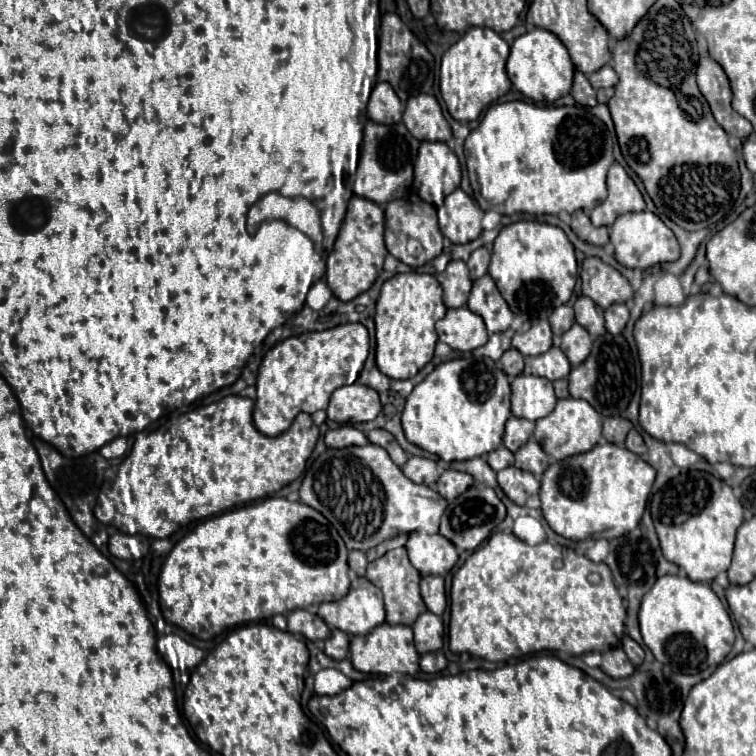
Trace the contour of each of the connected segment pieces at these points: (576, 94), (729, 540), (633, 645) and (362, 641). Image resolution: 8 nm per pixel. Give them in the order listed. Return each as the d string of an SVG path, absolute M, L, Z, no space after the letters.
M575 72L575 82L573 82L573 88L571 88L571 96L581 106L589 106L589 108L597 106L595 90L593 90L593 86L589 84L589 80L581 72Z
M683 472L669 480L657 494L651 498L651 516L653 524L661 542L663 556L683 568L691 582L713 582L717 574L725 572L731 564L733 556L733 540L737 528L743 524L743 506L735 498L731 486L727 486L723 480L715 478L709 472Z
M623 636L621 644L623 644L623 650L625 650L625 654L629 656L629 660L631 660L635 666L639 666L639 664L643 662L643 658L645 658L643 648L641 648L633 638L629 638L629 636Z
M383 622L367 636L351 638L351 664L355 670L365 674L401 674L401 676L415 676L419 672L419 654L413 646L413 632L411 626L391 626Z

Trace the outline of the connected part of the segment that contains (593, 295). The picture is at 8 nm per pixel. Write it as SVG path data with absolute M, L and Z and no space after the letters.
M585 258L581 266L583 296L589 296L603 310L611 304L625 304L633 298L631 284L611 266L603 264L599 258Z

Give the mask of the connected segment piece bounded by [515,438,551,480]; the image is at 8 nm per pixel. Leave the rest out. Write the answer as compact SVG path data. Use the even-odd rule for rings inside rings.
M533 438L515 452L515 466L523 468L525 472L531 472L537 480L549 468L549 462L551 462L549 456L543 452L543 448Z

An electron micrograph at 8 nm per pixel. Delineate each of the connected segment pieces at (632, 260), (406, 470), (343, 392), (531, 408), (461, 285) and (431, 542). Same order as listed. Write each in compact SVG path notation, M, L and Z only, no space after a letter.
M649 210L619 216L609 228L609 236L611 244L615 246L615 258L625 268L647 270L655 264L665 264L679 258L679 242L675 240L675 234L659 220L659 216L655 216Z
M411 456L405 466L403 466L403 474L409 480L415 480L415 484L427 484L433 486L435 480L439 478L439 470L435 460L429 458L419 458L419 456Z
M351 384L333 392L327 408L327 418L337 424L359 424L375 420L379 412L381 402L377 392L369 386Z
M521 374L511 382L511 412L517 418L535 422L547 416L555 408L555 402L553 384L547 378Z
M451 260L445 270L443 282L443 302L447 308L461 308L467 304L471 292L471 278L465 262Z
M413 532L409 534L405 548L411 564L419 570L421 576L445 576L459 558L457 548L441 534L429 536L425 532Z

